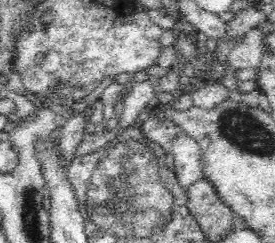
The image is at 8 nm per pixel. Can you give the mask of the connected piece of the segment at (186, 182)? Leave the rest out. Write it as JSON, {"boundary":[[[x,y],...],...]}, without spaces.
{"boundary":[[[187,134],[179,135],[175,141],[168,144],[174,155],[176,176],[181,186],[188,188],[198,179],[203,178],[203,160],[199,144]]]}

